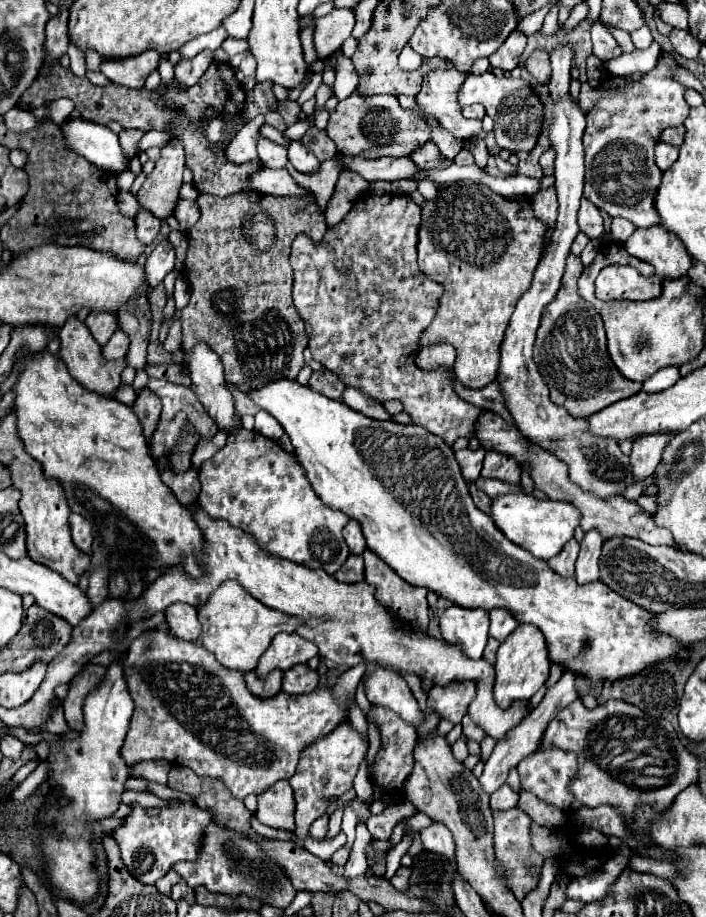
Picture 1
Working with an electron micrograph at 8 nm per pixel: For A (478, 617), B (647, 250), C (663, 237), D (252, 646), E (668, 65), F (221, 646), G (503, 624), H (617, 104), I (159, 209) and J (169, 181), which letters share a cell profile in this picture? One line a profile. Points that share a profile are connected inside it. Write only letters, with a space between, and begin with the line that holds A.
A
B C
D F
E H
G
I J

